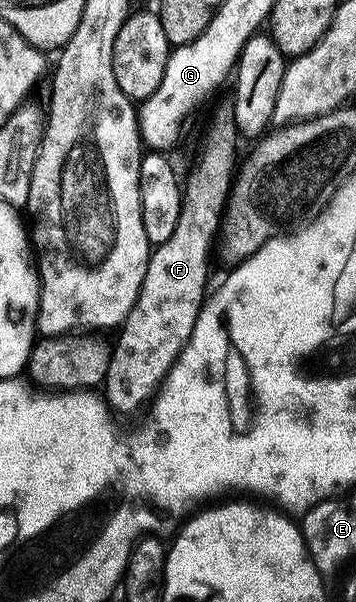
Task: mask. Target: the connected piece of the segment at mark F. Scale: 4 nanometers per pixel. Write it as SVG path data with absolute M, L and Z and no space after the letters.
M183 197L180 221L172 237L151 249L136 304L126 313L117 331L118 343L115 341L112 346L104 396L115 411L134 410L153 399L178 353L192 336L192 328L208 297L206 273L210 270L210 249L213 246L215 249L226 203L227 200L207 203Z

